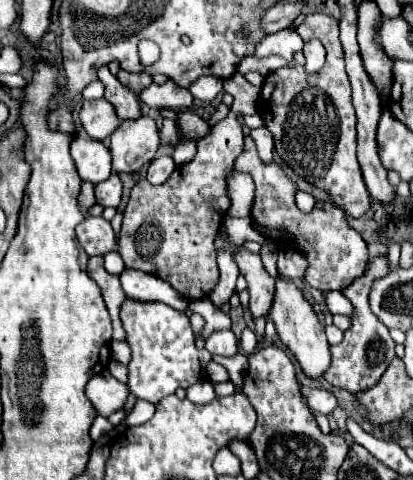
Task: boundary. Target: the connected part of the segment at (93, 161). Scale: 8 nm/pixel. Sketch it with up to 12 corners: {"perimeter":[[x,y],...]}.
{"perimeter":[[77,135],[71,157],[83,181],[93,185],[111,175],[103,141]]}

